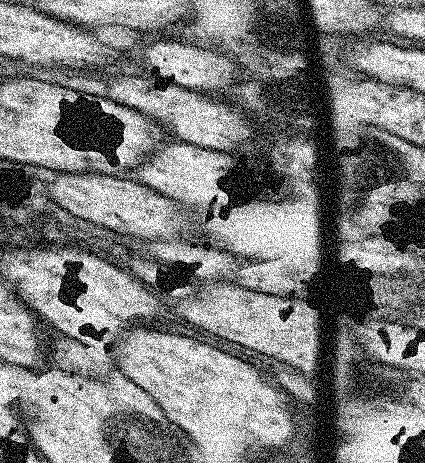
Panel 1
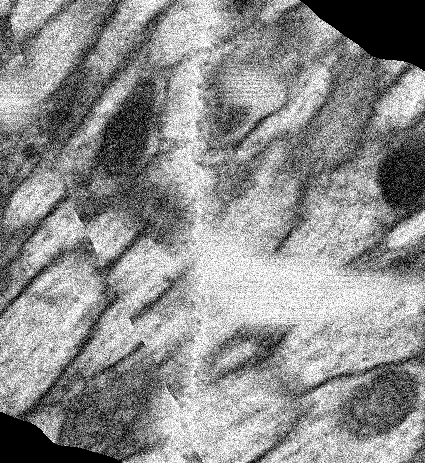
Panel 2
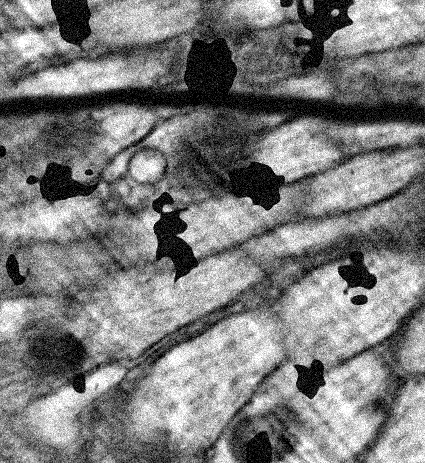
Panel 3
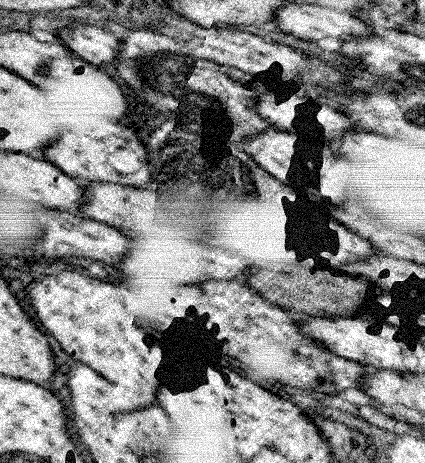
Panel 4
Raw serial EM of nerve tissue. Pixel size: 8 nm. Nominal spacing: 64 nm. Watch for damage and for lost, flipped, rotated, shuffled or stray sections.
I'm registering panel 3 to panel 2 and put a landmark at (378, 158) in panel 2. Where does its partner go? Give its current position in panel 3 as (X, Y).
(51, 321)

